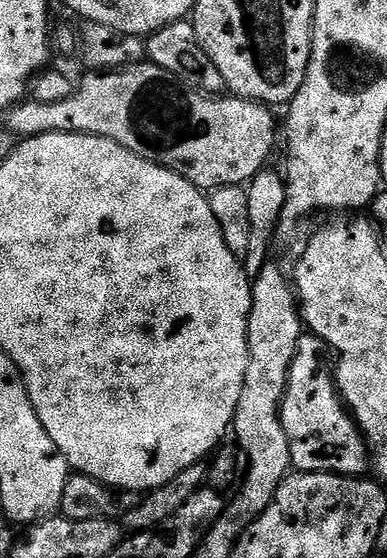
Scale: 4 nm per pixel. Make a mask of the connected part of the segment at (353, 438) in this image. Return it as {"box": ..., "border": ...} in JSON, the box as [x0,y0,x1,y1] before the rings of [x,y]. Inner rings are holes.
{"box":[280,332,370,476],"border":[[[311,332],[305,333],[290,368],[284,403],[280,406],[280,419],[290,444],[292,465],[306,474],[360,476],[365,473],[364,469],[369,469],[370,454],[356,419],[336,389],[330,366],[324,363],[324,350],[325,342]]]}

